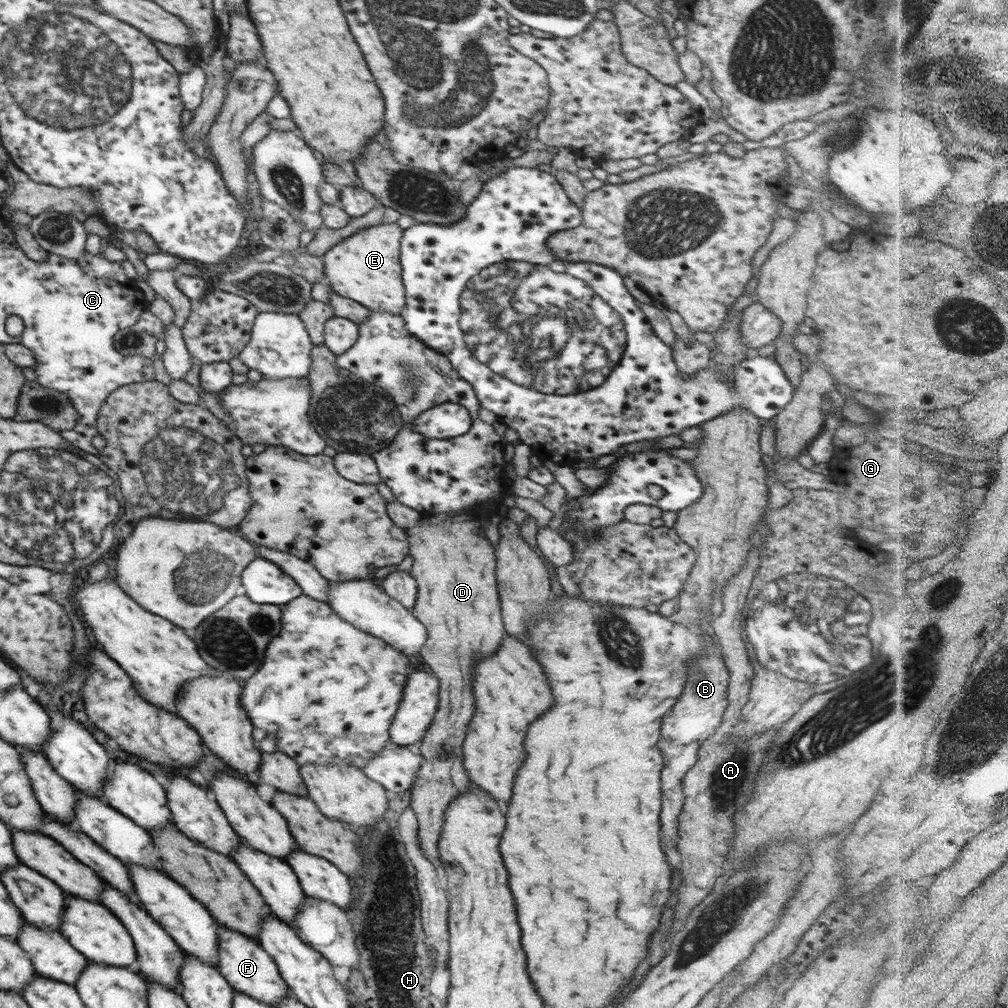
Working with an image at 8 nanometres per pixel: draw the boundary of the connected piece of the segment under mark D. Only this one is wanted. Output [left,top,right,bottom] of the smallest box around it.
[406,516,506,870]

